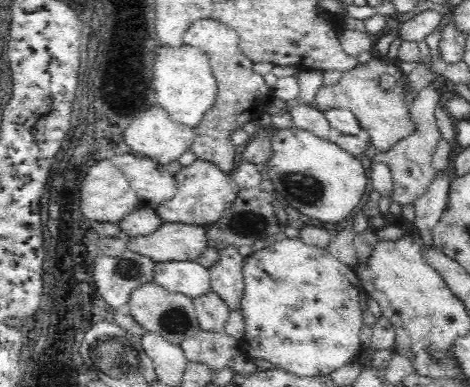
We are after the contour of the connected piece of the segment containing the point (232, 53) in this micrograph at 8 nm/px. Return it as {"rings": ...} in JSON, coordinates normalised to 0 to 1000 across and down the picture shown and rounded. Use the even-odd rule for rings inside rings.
{"rings":[[[449,44],[419,52],[389,88],[389,109],[426,124],[445,147],[464,222],[453,279],[436,295],[432,315],[411,333],[415,357],[404,385],[423,413],[449,416],[474,444],[489,447],[500,424],[500,375],[491,364],[491,346],[513,336],[526,315],[536,315],[538,279],[570,269],[581,251],[581,227],[566,217],[560,196],[538,189],[540,160],[513,132],[511,90],[489,67]]]}

